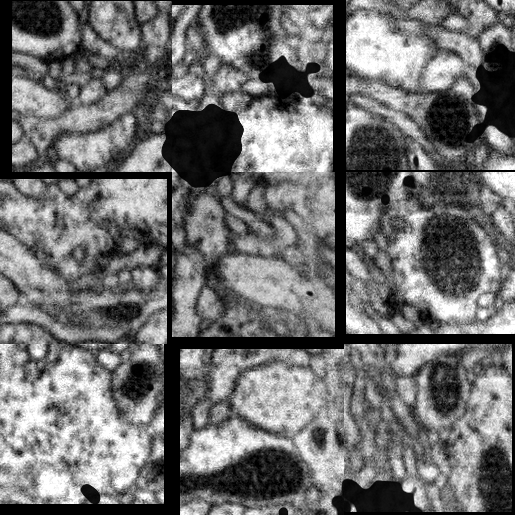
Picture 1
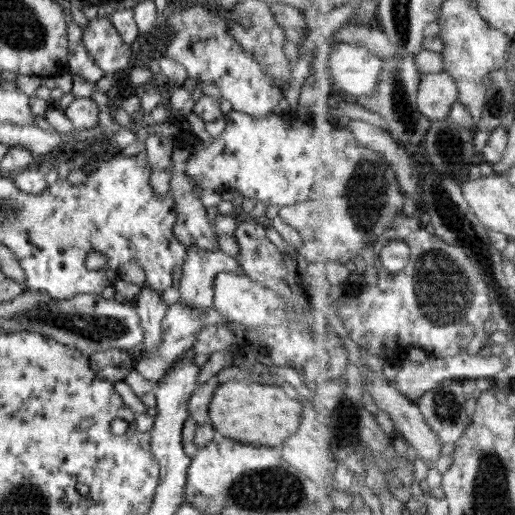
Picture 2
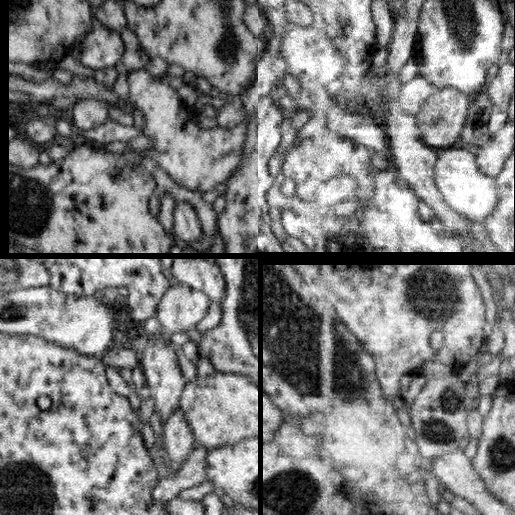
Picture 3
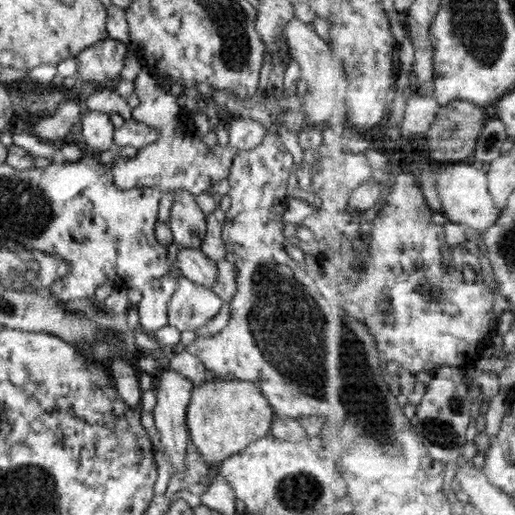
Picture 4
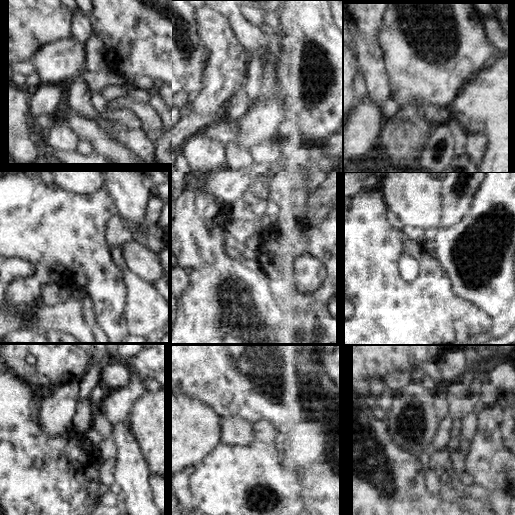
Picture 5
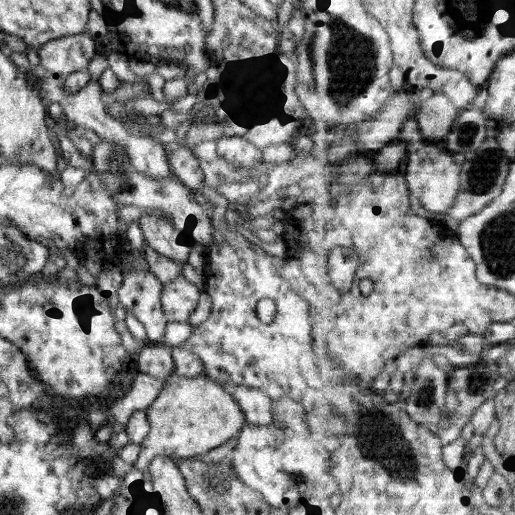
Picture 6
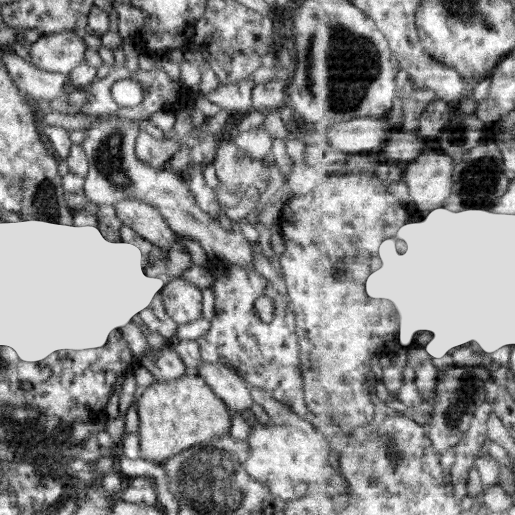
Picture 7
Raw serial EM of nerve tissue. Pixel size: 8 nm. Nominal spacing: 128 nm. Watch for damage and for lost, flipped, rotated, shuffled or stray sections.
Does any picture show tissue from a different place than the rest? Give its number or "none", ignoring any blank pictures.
none

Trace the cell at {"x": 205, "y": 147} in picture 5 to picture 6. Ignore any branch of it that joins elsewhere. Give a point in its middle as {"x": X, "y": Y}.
{"x": 237, "y": 150}

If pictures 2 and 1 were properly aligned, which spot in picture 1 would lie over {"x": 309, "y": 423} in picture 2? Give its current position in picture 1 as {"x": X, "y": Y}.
{"x": 319, "y": 405}

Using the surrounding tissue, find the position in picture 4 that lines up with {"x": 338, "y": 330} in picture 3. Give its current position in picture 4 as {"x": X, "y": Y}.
{"x": 345, "y": 331}

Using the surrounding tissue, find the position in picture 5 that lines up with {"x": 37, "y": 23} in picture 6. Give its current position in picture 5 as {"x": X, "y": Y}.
{"x": 19, "y": 27}

